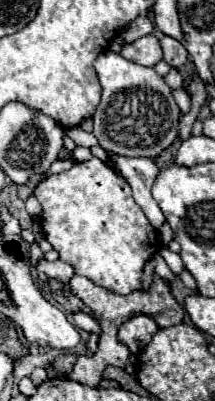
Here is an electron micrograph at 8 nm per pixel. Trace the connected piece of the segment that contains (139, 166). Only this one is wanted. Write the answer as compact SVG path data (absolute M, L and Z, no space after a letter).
M115 156L117 160L117 170L127 178L135 202L141 206L145 216L155 228L161 228L165 224L165 216L151 196L151 186L159 174L159 166L151 158L125 158L125 156Z

